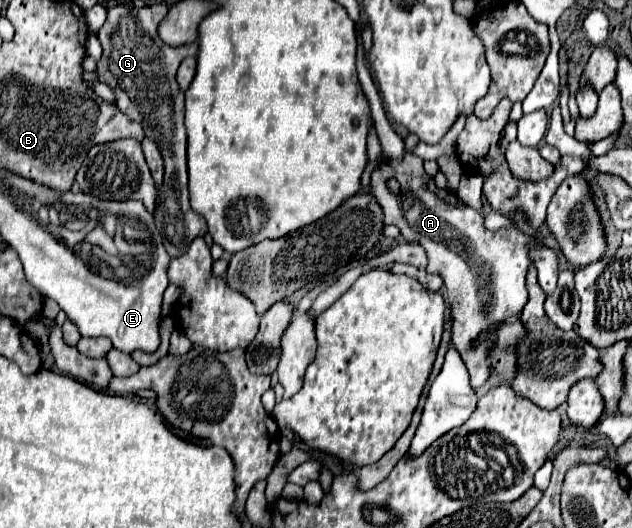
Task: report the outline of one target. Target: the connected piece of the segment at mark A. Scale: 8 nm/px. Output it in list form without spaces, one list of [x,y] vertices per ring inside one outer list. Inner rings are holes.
[[[406,153],[406,157],[402,157],[402,161],[396,159],[388,159],[384,163],[380,163],[372,175],[370,175],[370,195],[380,203],[382,211],[384,211],[384,225],[396,225],[402,233],[402,237],[406,241],[416,241],[420,243],[428,257],[430,257],[430,265],[428,265],[428,273],[438,273],[444,279],[444,285],[448,289],[448,301],[450,301],[450,315],[452,315],[452,345],[456,347],[456,351],[460,353],[462,361],[468,367],[470,379],[472,379],[472,387],[478,389],[482,387],[488,377],[490,377],[490,367],[488,367],[488,351],[492,347],[492,343],[496,343],[496,327],[500,323],[504,323],[506,319],[512,319],[516,315],[522,313],[524,303],[528,301],[528,291],[526,291],[526,271],[532,265],[530,257],[528,257],[528,249],[530,245],[542,245],[538,239],[526,237],[522,235],[518,229],[514,227],[504,227],[498,231],[488,231],[482,223],[482,215],[474,209],[470,209],[468,205],[464,205],[456,193],[450,193],[446,189],[436,189],[434,179],[426,175],[424,171],[424,161]],[[394,177],[396,181],[400,181],[400,193],[394,195],[390,193],[386,179]],[[486,333],[486,339],[480,339],[480,335]]]

